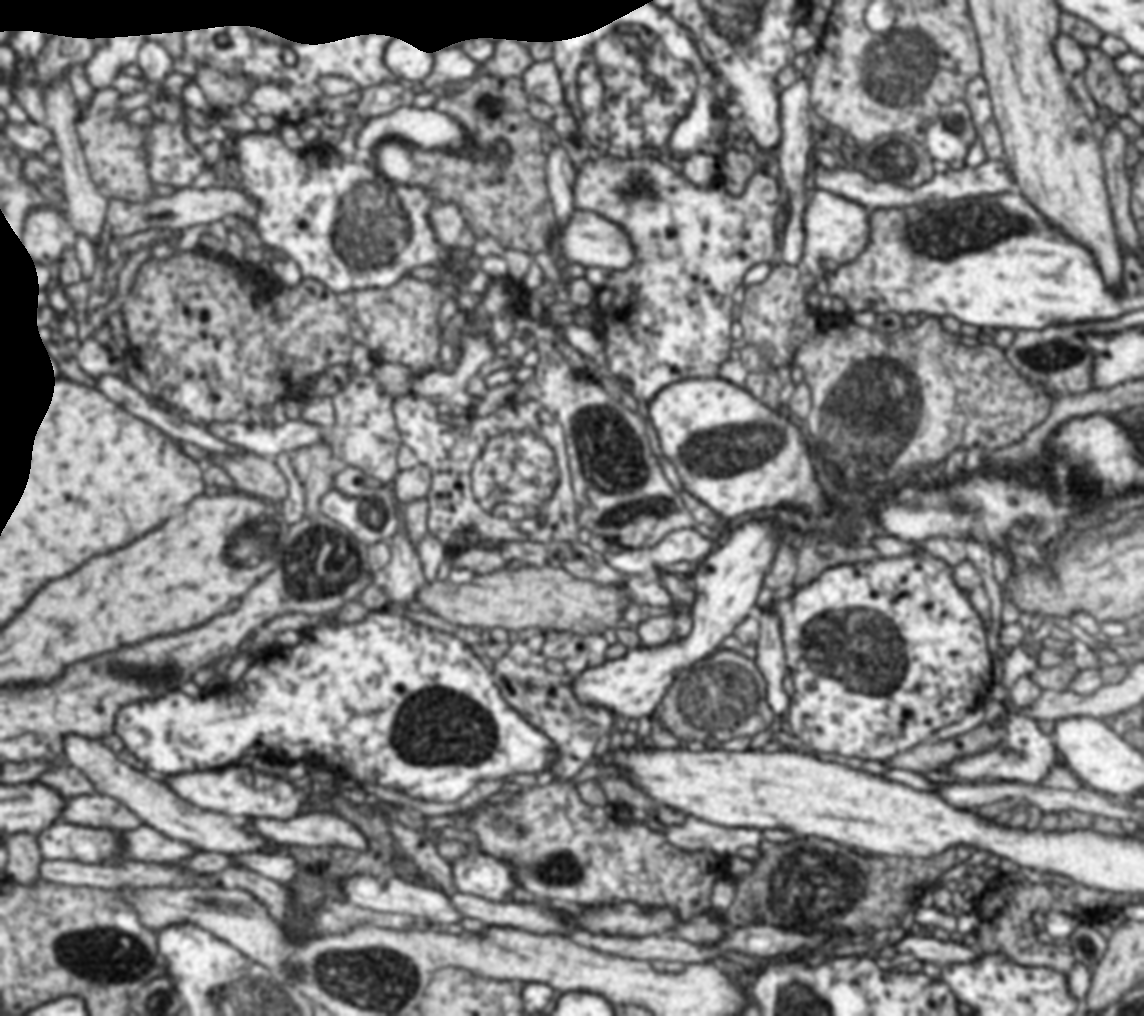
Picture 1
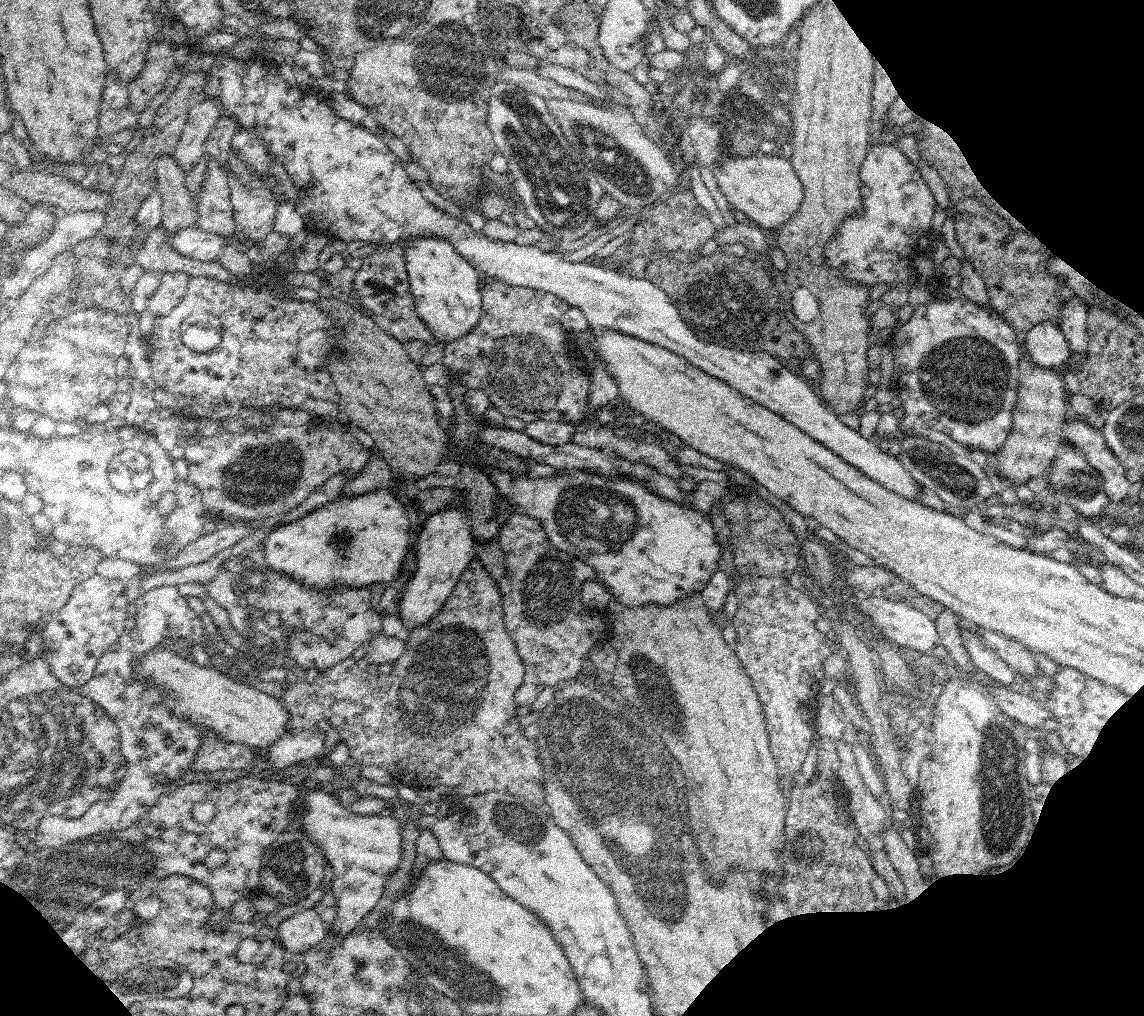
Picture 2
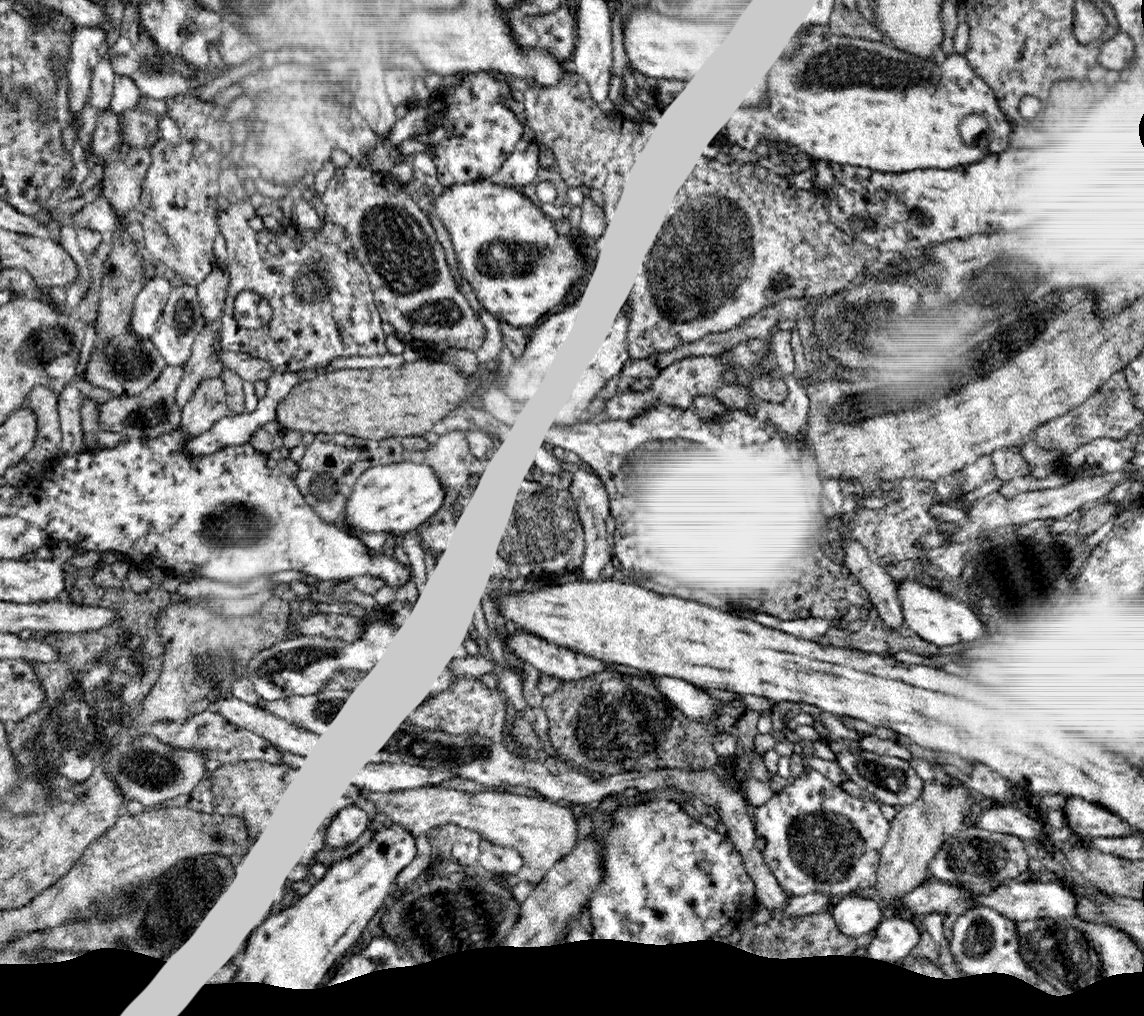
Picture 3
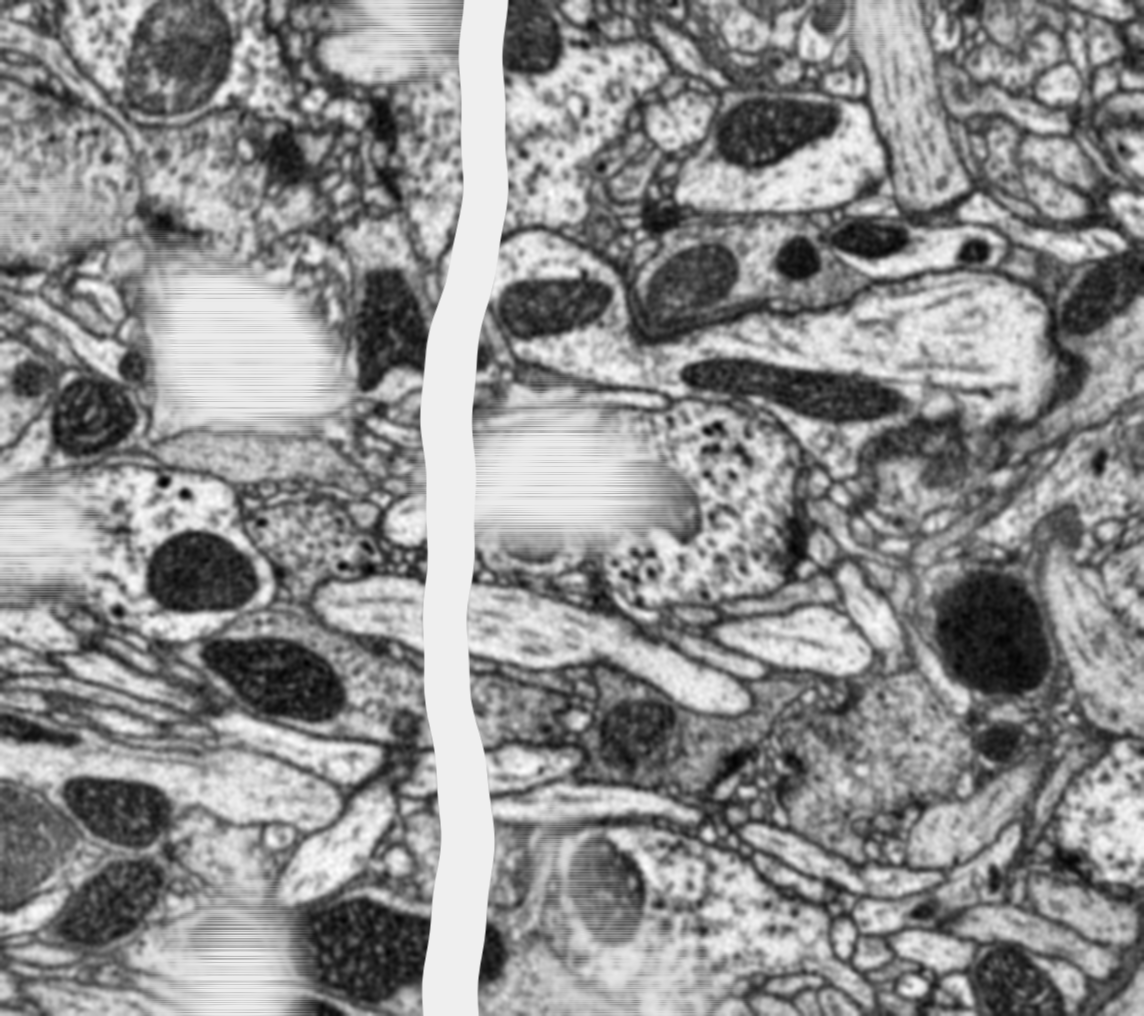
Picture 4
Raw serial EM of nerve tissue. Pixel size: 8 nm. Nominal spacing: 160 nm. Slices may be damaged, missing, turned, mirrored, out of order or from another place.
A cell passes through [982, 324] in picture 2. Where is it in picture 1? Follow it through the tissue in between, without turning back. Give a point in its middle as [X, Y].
[1017, 1001]

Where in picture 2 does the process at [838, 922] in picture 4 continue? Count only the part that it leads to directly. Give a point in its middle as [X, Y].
[1046, 343]

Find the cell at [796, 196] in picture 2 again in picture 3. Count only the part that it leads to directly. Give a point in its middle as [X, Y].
[544, 833]

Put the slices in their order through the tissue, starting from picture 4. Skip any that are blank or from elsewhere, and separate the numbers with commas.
4, 1, 3, 2

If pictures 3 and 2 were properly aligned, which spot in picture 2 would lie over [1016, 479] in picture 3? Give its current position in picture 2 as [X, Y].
[816, 766]

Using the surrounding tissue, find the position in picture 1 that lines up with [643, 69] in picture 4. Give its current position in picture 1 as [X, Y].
[760, 183]

